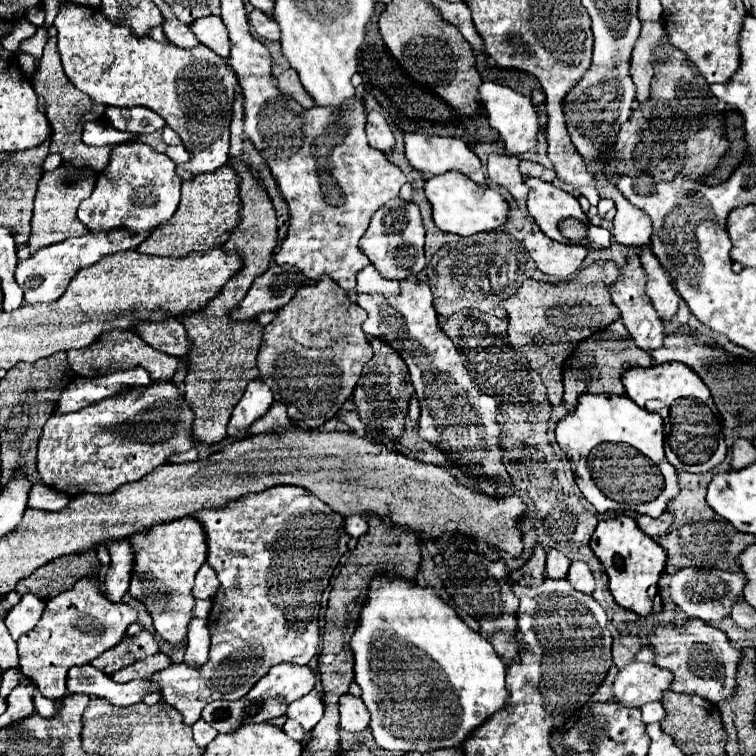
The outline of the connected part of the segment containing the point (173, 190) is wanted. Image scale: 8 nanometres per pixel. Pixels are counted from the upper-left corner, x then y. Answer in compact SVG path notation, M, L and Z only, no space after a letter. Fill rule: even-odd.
M128 141L128 143L114 145L108 165L98 173L96 187L94 187L92 195L78 207L78 219L90 231L96 231L96 233L98 231L110 231L114 227L126 227L132 233L138 233L138 231L148 231L148 229L154 229L154 227L162 225L164 221L168 221L172 217L172 213L176 211L178 201L180 201L182 179L176 175L174 167L176 167L176 163L168 155L156 153L146 143Z

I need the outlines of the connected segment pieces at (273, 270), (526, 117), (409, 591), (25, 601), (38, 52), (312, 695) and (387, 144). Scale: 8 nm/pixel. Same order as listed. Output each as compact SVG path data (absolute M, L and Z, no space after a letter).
M274 265L270 267L264 275L260 275L240 307L230 313L232 319L244 321L244 319L254 319L262 311L278 311L282 309L294 293L304 285L306 277L300 273L300 269L292 265Z
M482 83L480 97L488 112L490 125L500 133L500 137L504 135L504 147L508 153L516 155L516 153L524 153L524 151L530 151L532 147L536 147L538 135L540 135L540 113L536 109L536 105L532 105L530 97L516 93L510 87L504 87L498 83Z
M376 573L366 591L356 631L350 639L354 655L354 681L362 689L362 701L370 711L370 729L382 749L396 753L458 747L478 725L506 703L506 665L494 653L492 643L472 631L458 611L450 607L434 587L420 587L406 577Z
M24 595L20 603L6 617L6 627L12 639L18 639L20 635L28 633L28 629L32 629L38 623L38 619L42 617L42 611L44 611L42 599L34 595Z
M40 27L40 29L32 35L32 39L28 37L28 41L22 41L22 43L20 43L20 49L18 49L18 51L32 55L32 57L34 57L34 65L38 65L38 63L40 63L40 57L42 57L42 49L44 49L46 39L48 39L46 29Z
M312 689L308 695L296 699L288 707L288 711L286 711L286 715L290 719L296 719L298 723L302 723L302 727L304 727L306 733L312 727L318 725L318 721L322 719L322 713L324 713L324 705L322 705L322 697L320 697L320 693L316 689Z
M368 111L366 115L366 135L370 147L378 151L388 151L394 147L394 135L390 131L388 121L378 111Z

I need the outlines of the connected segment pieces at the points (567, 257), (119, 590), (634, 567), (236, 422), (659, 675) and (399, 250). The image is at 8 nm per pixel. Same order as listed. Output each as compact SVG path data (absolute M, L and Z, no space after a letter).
M542 231L526 235L524 247L528 249L530 257L534 259L536 267L542 273L554 275L560 279L566 279L574 271L578 271L580 263L584 261L588 253L584 245L568 245L568 243L550 241L550 237L546 237Z
M128 539L110 543L108 551L110 551L110 565L108 565L108 573L104 579L104 595L108 595L112 603L118 603L122 595L128 591L134 555L132 555L132 547Z
M620 515L608 521L600 521L592 533L590 549L604 565L604 571L608 573L610 593L620 607L630 609L638 615L648 615L650 611L662 609L656 583L658 583L660 573L664 571L666 553L654 539L650 539L638 529L632 517Z
M250 381L246 387L246 393L242 395L242 399L232 411L232 417L228 421L228 435L236 435L238 431L246 433L248 427L268 411L272 401L274 399L272 399L272 391L268 389L268 385Z
M638 663L622 667L614 679L612 693L624 707L642 707L648 701L660 701L662 693L670 689L672 673L654 663Z
M398 197L390 199L374 213L368 231L360 239L360 249L384 279L402 281L402 279L414 277L420 269L426 267L424 227L420 221L418 207L412 201L402 201Z

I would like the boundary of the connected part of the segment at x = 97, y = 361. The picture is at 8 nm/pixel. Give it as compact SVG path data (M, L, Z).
M114 329L112 333L104 333L104 337L100 337L98 345L90 345L88 349L68 351L68 365L80 377L102 377L104 373L116 373L120 369L136 369L136 367L142 367L156 381L160 381L160 379L170 381L172 375L176 373L176 369L180 367L180 363L178 363L176 357L152 349L136 333L132 333L132 331L120 331L120 329Z

